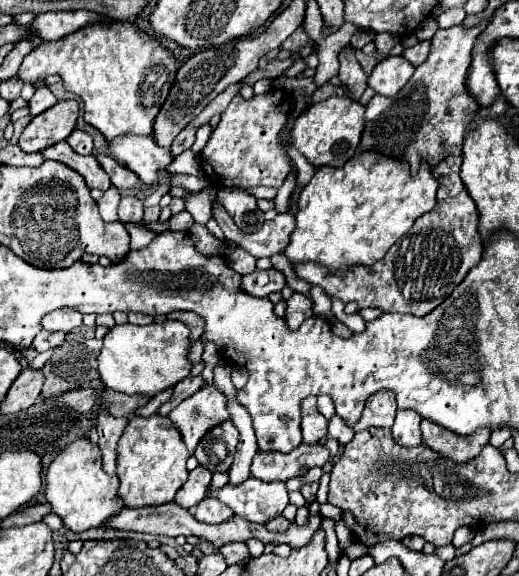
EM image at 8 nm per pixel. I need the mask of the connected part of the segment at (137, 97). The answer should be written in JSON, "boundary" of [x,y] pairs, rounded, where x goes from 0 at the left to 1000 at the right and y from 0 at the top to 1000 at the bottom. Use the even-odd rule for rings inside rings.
{"boundary":[[[212,35],[212,38],[181,38],[146,52],[108,73],[81,73],[69,80],[42,108],[35,122],[35,135],[42,142],[66,146],[69,139],[85,139],[96,128],[112,128],[123,139],[123,153],[143,160],[162,177],[162,208],[193,226],[204,240],[224,240],[224,233],[293,233],[293,205],[301,205],[316,170],[335,142],[343,111],[331,90],[301,66],[277,59],[250,38]]]}

